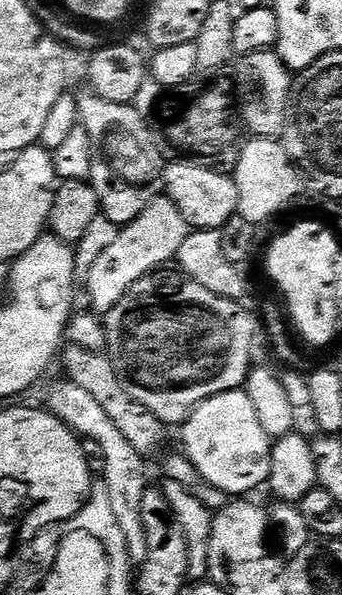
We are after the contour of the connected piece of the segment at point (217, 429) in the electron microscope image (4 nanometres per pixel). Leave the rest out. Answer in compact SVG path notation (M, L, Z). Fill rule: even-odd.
M246 390L226 391L217 393L197 409L187 418L187 422L182 424L183 447L187 459L193 461L197 473L209 481L217 489L224 491L228 497L247 497L250 491L255 491L259 486L266 484L271 477L271 444L273 440L261 429L261 421L257 418L257 413L253 406L253 401L249 401Z

